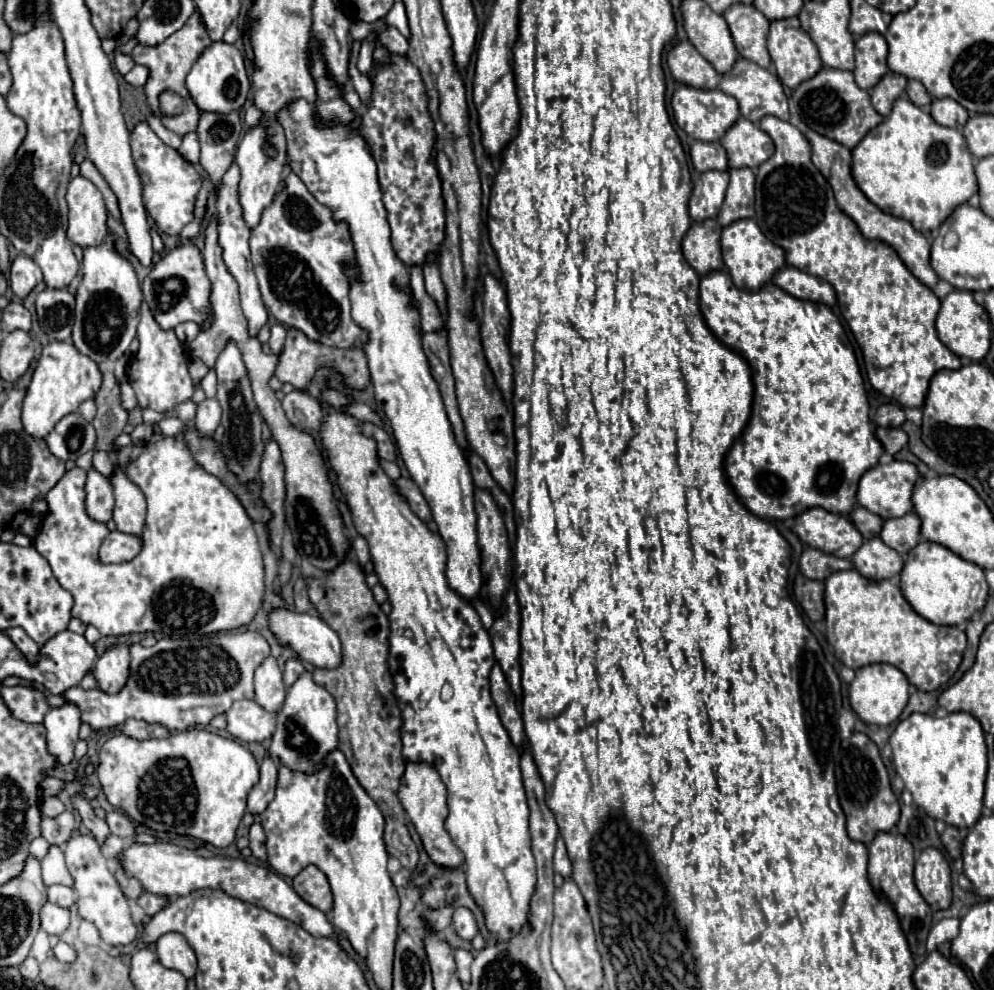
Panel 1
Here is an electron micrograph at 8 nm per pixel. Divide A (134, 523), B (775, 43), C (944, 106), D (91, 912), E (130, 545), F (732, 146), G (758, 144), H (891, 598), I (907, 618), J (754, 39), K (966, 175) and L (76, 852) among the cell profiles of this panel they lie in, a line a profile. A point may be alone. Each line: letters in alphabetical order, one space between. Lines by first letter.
A
B
C
D L
E
F G
H I
J
K

